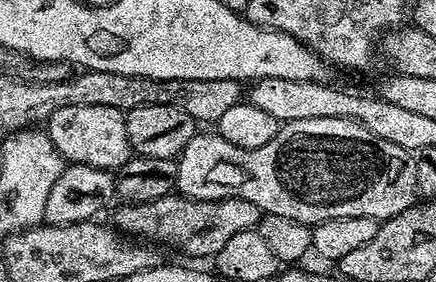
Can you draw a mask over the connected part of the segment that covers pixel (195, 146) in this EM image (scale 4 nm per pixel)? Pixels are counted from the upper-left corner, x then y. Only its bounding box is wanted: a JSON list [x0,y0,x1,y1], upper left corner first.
[175,119,418,227]

